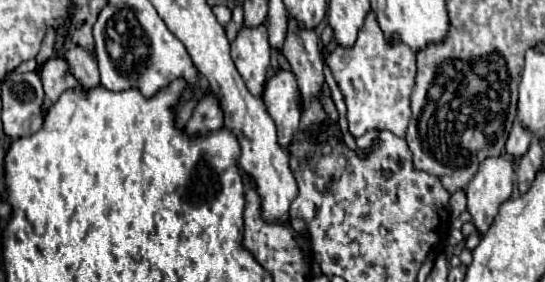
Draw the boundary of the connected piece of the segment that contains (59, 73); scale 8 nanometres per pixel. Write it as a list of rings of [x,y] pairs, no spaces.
[[[63,58],[47,60],[41,66],[41,80],[43,80],[43,90],[45,90],[43,110],[49,110],[65,90],[77,88],[77,80],[69,72],[69,66]]]

